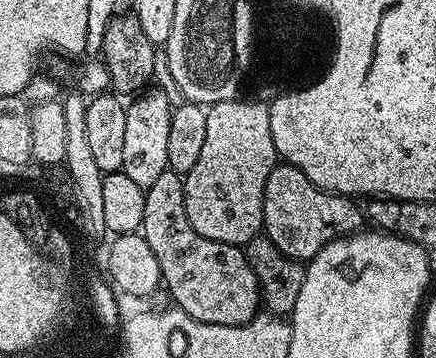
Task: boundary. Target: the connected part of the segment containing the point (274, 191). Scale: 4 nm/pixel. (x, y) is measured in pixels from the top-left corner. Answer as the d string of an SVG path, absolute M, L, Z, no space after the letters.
M277 164L273 172L269 172L269 180L265 180L265 196L263 197L263 230L265 237L273 240L285 256L296 260L310 260L325 244L338 238L345 238L356 233L359 225L364 225L363 211L354 206L352 199L345 194L329 194L317 188L295 166Z

